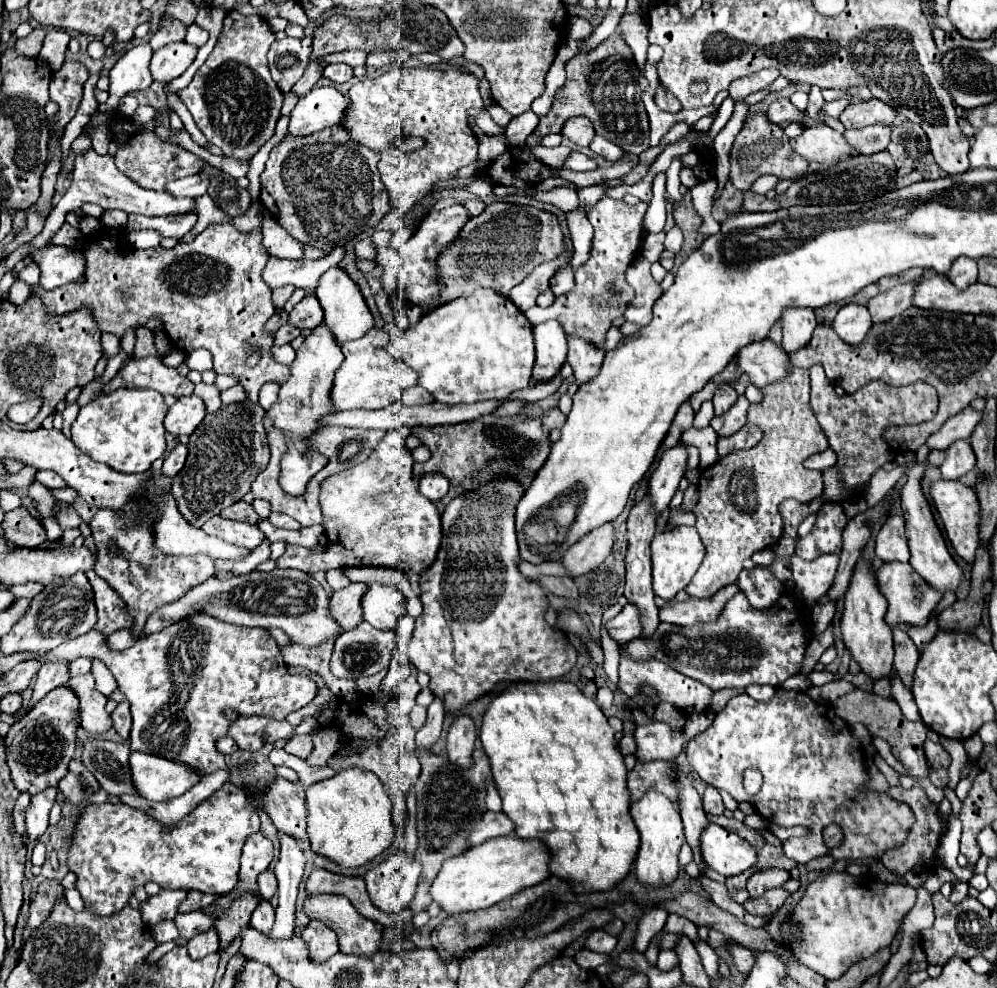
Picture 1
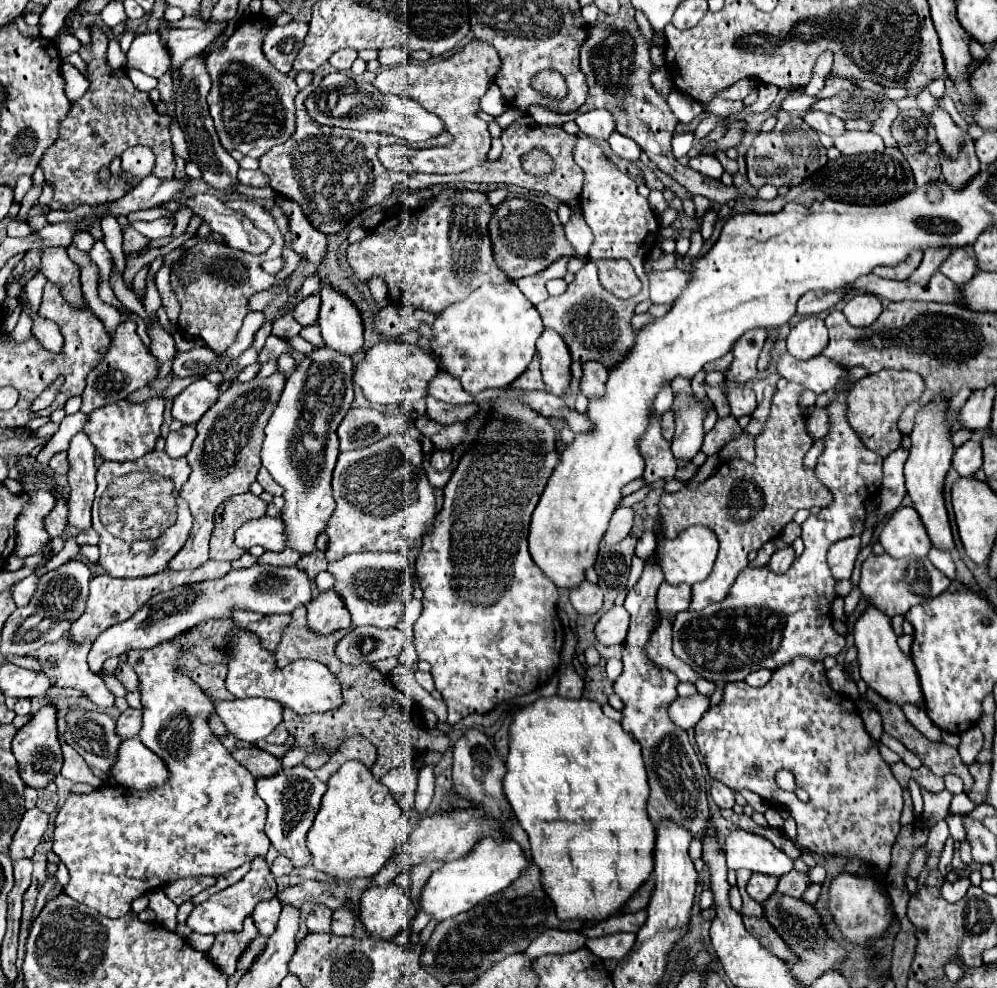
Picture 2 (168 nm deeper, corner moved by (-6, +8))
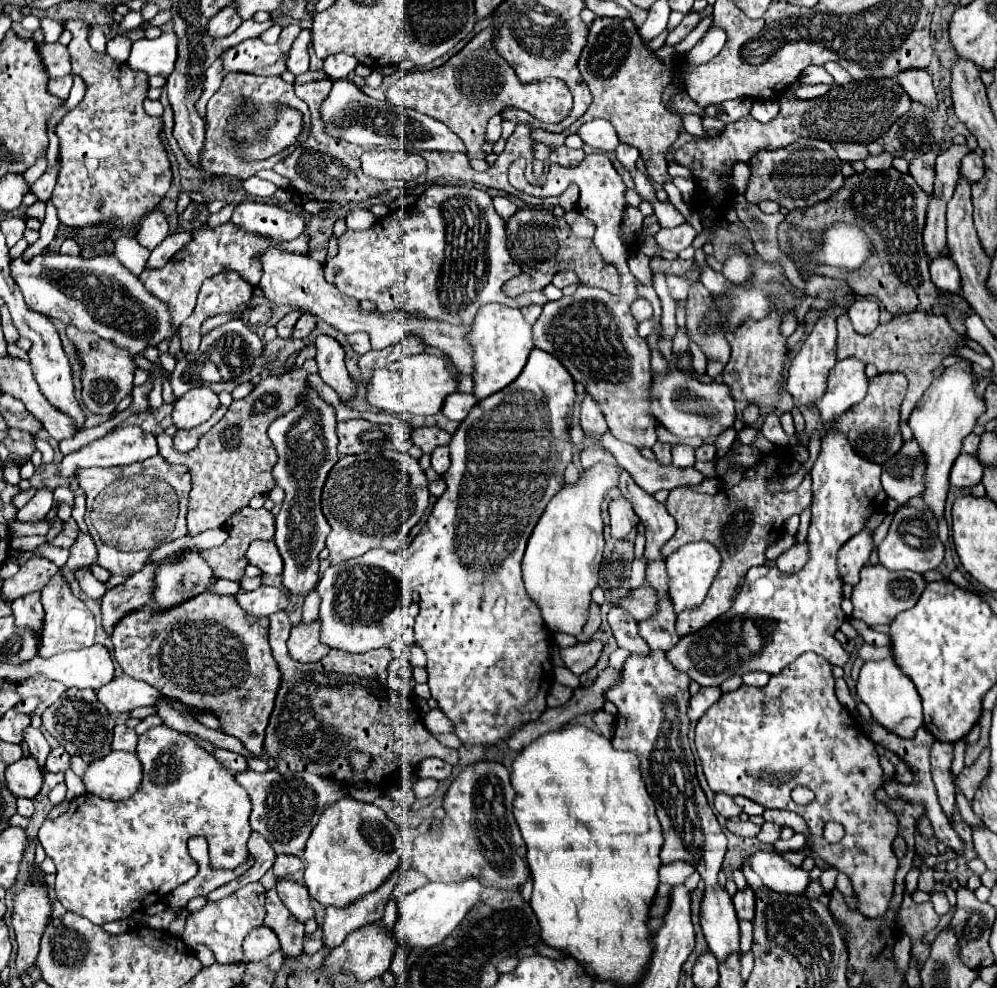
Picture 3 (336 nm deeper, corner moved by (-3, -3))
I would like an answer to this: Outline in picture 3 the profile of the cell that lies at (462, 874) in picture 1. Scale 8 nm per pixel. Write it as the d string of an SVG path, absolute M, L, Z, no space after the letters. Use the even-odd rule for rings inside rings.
M465 879L461 883L427 883L417 891L403 895L399 899L397 921L393 925L393 935L399 945L409 945L411 949L429 949L441 943L467 915L473 903L479 899L483 885L477 879Z

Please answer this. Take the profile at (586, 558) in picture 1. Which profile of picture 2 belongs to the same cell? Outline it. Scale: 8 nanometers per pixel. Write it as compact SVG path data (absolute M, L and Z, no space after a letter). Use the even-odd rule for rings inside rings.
M620 506L614 514L612 514L612 520L610 520L610 526L602 538L602 544L606 546L614 546L618 542L622 542L628 534L630 534L630 528L632 528L632 518L634 518L634 512L630 508L624 508Z

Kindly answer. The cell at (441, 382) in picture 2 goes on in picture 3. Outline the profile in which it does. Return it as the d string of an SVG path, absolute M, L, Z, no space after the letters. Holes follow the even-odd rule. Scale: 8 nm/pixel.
M453 393L445 399L445 405L443 405L443 415L461 423L467 413L471 411L471 407L477 403L477 399L473 395L467 395L467 393Z

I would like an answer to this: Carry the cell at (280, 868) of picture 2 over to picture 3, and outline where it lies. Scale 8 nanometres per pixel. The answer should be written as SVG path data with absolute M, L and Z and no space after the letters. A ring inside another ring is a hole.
M277 855L275 865L273 865L273 873L279 879L289 877L299 869L303 869L303 859L301 857L293 857L293 855Z

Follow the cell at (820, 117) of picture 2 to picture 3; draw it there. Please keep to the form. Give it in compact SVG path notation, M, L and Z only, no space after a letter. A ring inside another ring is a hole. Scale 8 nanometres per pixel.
M835 143L833 147L835 147L839 159L847 161L847 163L851 163L851 161L863 161L863 159L869 157L867 145L863 145L863 143Z

